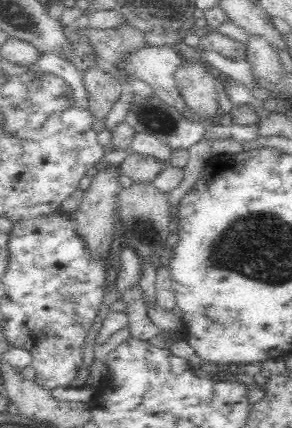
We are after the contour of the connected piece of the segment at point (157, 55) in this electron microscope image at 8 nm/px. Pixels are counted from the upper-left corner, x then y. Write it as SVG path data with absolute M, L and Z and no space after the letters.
M170 42L161 46L145 46L125 53L126 66L137 79L146 81L156 96L170 107L174 107L186 118L196 122L210 124L212 120L197 121L187 112L187 105L178 92L174 73L182 64L182 57L170 46Z

